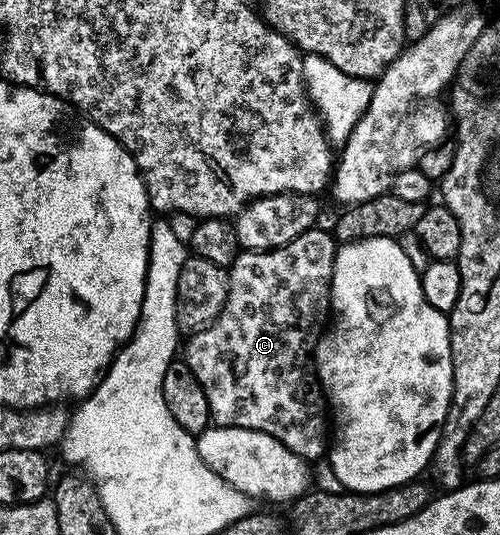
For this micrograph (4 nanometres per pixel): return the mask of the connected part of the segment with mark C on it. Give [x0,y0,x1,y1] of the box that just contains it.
[184,228,339,460]

